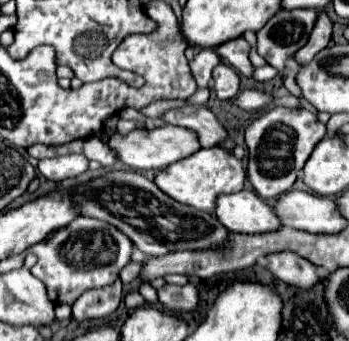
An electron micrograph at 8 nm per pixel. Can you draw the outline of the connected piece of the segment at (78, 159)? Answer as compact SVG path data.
M69 154L69 156L51 158L51 160L41 160L37 170L46 179L59 182L63 178L75 178L83 174L87 170L87 166L89 166L89 160L85 156Z

